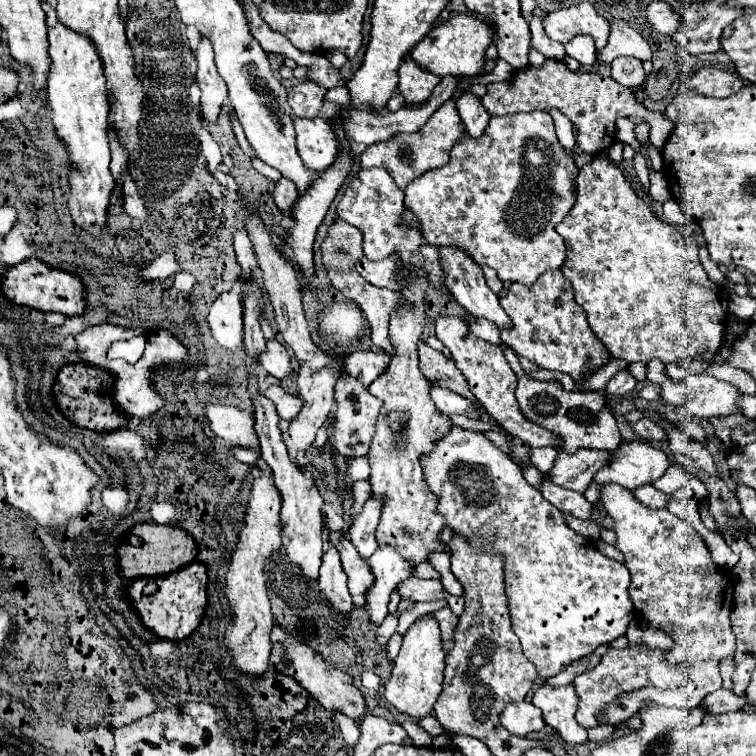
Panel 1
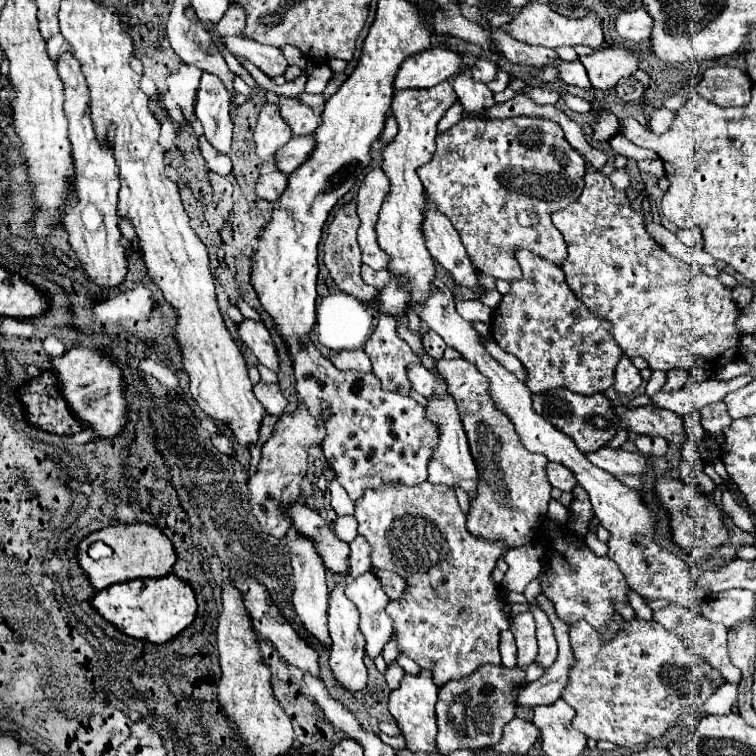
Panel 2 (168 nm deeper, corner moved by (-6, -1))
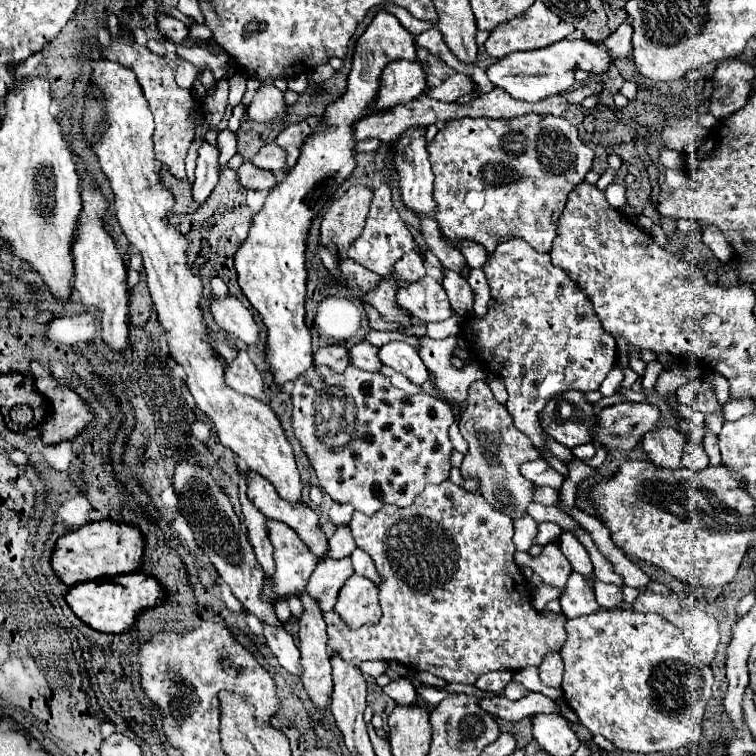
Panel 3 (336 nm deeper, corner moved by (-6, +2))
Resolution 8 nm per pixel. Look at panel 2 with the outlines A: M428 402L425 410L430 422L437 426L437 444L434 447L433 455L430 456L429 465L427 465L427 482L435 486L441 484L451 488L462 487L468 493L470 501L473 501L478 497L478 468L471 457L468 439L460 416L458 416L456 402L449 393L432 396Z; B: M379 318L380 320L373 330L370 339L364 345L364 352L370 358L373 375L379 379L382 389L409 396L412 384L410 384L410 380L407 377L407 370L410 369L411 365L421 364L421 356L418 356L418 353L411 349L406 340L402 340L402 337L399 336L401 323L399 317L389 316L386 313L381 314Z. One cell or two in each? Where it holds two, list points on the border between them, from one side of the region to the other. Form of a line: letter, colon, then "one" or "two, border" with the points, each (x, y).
A: one
B: one

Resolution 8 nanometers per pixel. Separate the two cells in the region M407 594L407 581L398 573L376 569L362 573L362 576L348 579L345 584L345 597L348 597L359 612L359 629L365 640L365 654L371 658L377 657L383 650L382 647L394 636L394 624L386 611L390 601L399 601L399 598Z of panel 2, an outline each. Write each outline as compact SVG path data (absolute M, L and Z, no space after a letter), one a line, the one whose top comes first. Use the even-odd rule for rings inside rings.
M372 566L371 570L378 576L379 582L382 583L386 595L392 601L399 601L403 594L407 594L407 581L398 573L392 571L376 569Z
M373 570L362 573L362 576L348 579L345 584L345 597L348 597L359 612L359 629L365 640L365 654L377 657L382 647L394 636L394 624L386 611L390 603Z

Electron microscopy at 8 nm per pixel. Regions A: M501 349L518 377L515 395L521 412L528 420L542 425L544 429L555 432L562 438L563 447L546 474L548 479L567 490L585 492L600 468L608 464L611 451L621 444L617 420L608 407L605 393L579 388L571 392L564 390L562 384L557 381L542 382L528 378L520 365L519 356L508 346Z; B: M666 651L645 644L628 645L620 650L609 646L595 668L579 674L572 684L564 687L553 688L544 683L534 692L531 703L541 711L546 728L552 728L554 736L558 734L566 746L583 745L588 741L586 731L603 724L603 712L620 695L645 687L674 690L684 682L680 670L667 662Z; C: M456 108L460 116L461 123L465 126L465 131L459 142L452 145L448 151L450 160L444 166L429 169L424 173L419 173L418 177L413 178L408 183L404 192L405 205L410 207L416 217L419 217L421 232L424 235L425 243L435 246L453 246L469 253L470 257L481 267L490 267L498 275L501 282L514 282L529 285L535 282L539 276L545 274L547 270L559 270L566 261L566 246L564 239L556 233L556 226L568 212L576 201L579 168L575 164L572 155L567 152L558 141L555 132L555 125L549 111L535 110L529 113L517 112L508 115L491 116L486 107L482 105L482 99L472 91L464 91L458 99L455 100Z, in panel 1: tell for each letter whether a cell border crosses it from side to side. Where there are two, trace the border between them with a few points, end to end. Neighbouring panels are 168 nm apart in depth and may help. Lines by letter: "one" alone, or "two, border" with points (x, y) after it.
A: two, border (561, 450), (572, 452), (580, 448), (588, 448), (590, 450), (610, 451)
B: two, border (572, 683), (577, 702), (574, 715), (575, 721), (585, 731)
C: two, border (491, 116), (480, 135), (474, 136), (467, 130), (465, 131)

